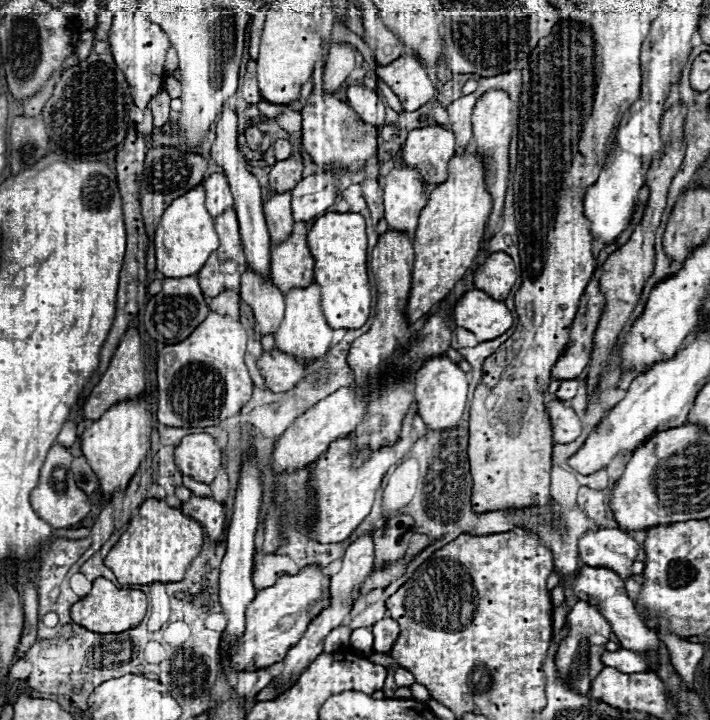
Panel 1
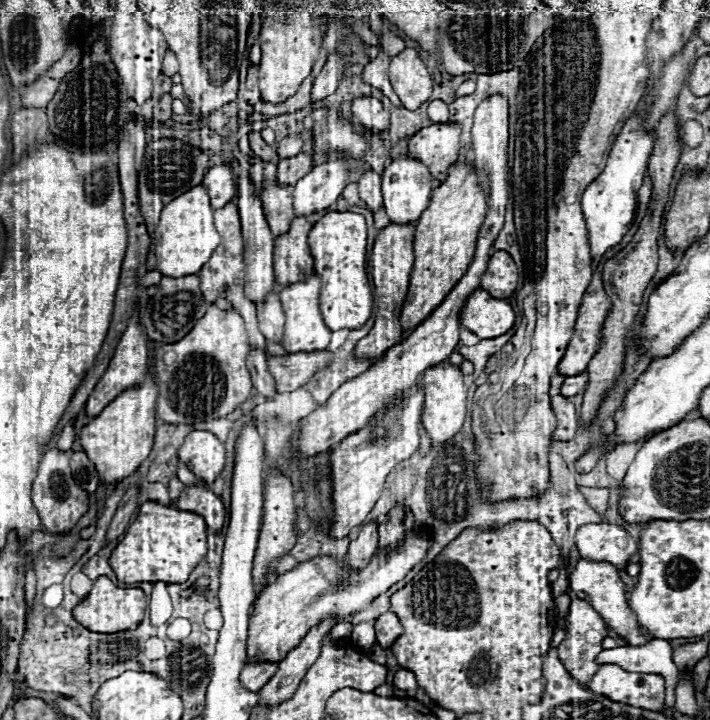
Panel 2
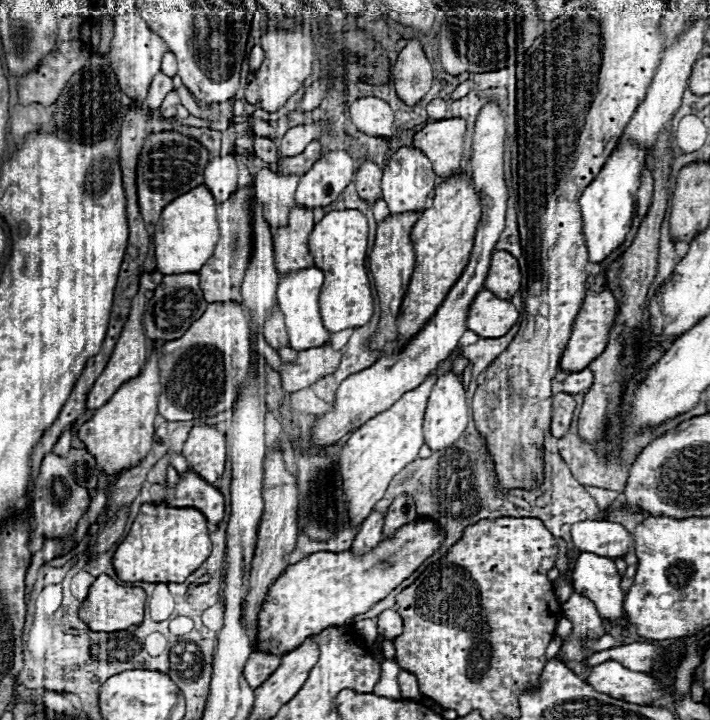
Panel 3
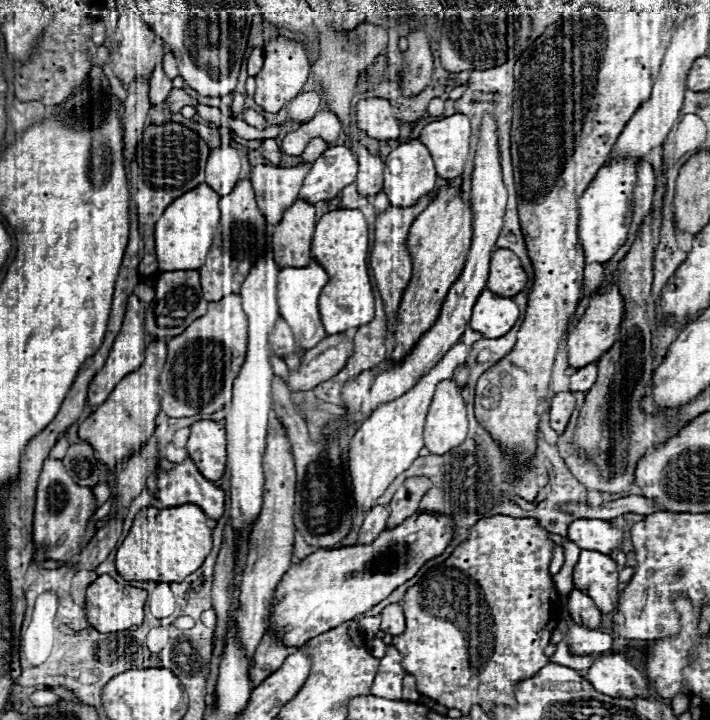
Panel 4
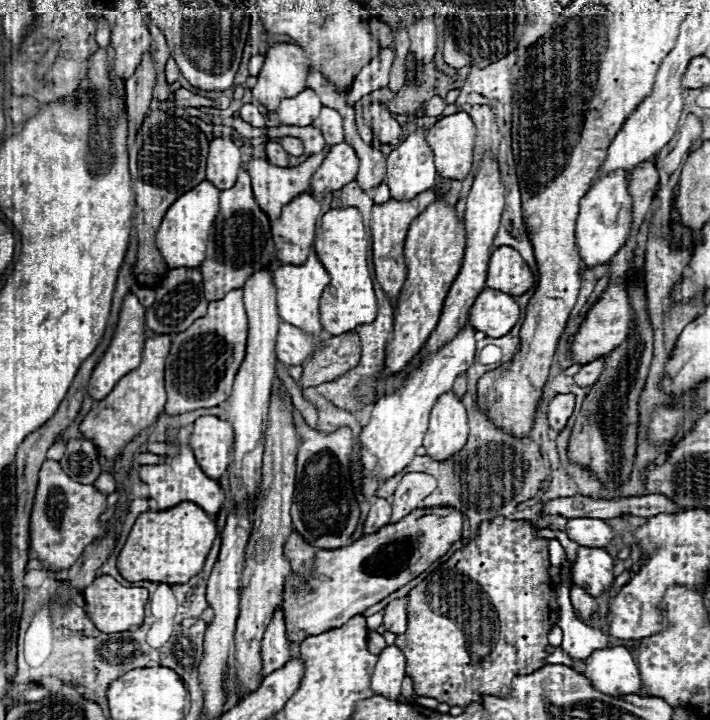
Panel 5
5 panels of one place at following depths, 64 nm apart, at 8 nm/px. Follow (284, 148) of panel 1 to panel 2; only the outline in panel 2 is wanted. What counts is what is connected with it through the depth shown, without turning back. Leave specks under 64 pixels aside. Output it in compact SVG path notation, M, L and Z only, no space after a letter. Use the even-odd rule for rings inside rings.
M290 134L290 136L286 136L284 140L278 142L278 156L280 158L282 156L296 156L298 152L302 152L298 148L302 148L304 142L306 142L304 134Z

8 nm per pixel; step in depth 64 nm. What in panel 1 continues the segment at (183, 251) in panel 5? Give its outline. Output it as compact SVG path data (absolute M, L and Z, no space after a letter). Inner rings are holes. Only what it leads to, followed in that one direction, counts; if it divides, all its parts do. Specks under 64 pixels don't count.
M196 186L176 198L162 214L160 224L156 226L154 244L156 244L156 262L158 272L162 272L166 278L182 278L182 276L194 276L200 272L208 256L218 248L220 240L214 230L214 218L208 214L204 204L204 188Z

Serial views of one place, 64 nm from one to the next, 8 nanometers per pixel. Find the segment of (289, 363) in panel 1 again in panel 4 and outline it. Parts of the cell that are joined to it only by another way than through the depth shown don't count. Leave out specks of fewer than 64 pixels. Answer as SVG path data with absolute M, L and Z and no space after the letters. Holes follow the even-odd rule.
M344 334L326 336L314 348L304 352L300 370L290 372L288 388L292 392L310 390L320 382L334 378L352 356L354 356L354 340L346 340Z

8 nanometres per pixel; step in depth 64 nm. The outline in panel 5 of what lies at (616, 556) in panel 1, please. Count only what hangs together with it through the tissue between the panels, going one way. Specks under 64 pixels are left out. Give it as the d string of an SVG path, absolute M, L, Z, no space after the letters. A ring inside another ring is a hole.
M568 518L566 534L570 540L590 548L604 548L614 538L610 526L598 518Z

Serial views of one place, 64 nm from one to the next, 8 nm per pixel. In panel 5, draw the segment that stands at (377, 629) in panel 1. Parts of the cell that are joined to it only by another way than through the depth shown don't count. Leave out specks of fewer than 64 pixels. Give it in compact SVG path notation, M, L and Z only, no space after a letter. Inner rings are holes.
M408 596L396 598L384 608L384 626L388 632L394 632L394 634L406 632L406 626L408 626L406 610L408 610Z

